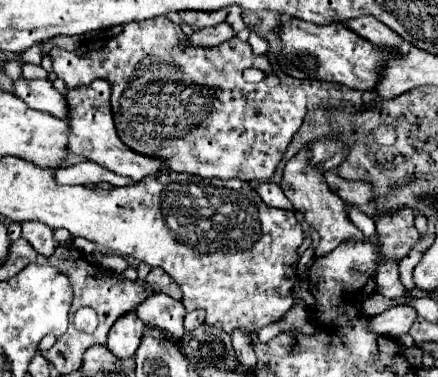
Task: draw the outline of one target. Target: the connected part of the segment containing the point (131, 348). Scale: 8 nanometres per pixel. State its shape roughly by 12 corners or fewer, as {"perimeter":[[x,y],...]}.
{"perimeter":[[134,312],[120,316],[106,346],[132,358],[146,324]]}

